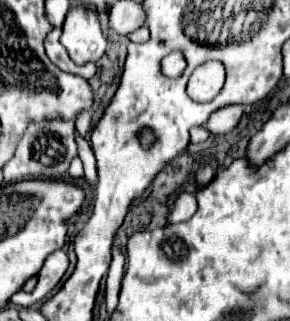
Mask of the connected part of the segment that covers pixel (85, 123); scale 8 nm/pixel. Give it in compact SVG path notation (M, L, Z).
M84 109L84 111L78 113L78 117L76 117L76 129L82 131L82 135L88 139L88 133L92 129L92 113L88 109Z

